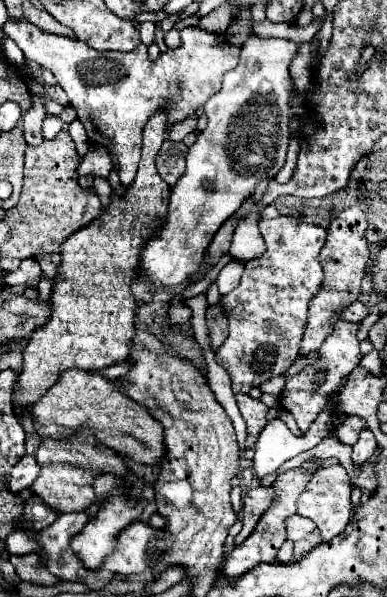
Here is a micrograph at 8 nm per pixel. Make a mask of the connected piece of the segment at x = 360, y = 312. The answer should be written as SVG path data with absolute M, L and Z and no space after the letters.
M351 303L349 307L345 307L345 311L339 315L339 319L343 321L361 321L367 315L367 309L363 303Z

